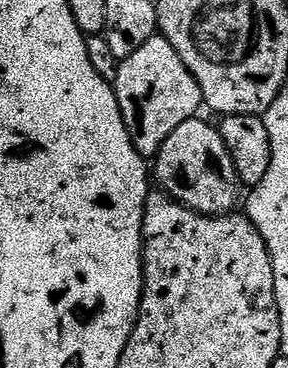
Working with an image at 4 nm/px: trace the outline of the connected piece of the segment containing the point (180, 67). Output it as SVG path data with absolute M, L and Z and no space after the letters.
M159 35L146 39L134 55L119 62L114 88L130 139L146 159L155 158L162 143L166 143L182 123L193 120L199 114L196 112L202 109L200 88L194 75L186 63L182 63L178 51L174 51L168 40Z

